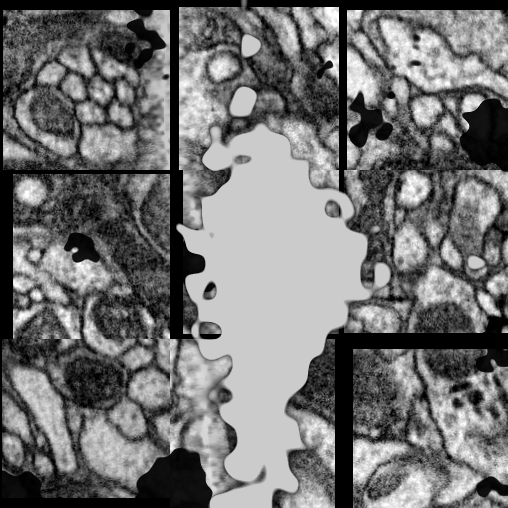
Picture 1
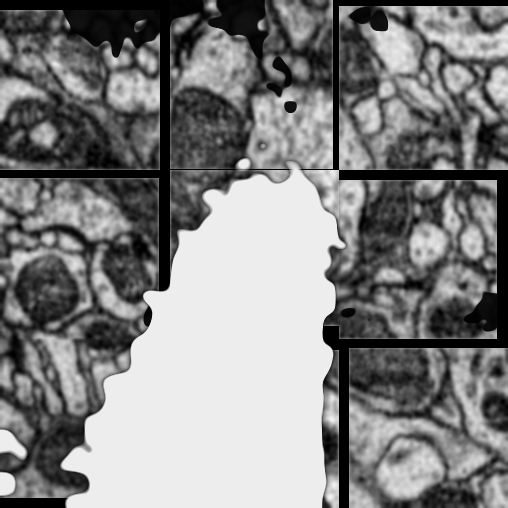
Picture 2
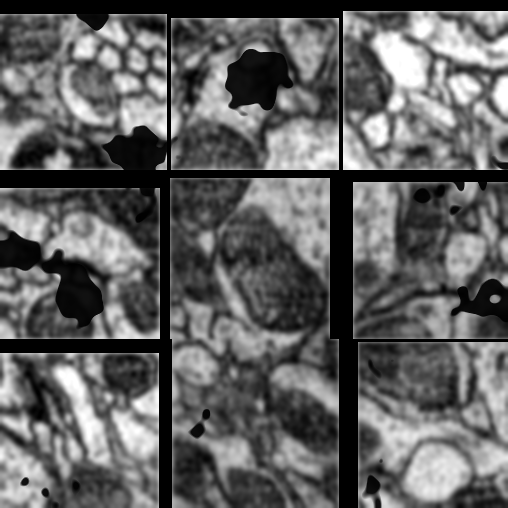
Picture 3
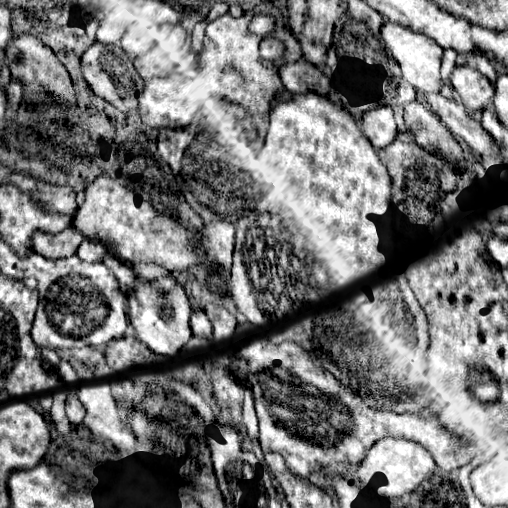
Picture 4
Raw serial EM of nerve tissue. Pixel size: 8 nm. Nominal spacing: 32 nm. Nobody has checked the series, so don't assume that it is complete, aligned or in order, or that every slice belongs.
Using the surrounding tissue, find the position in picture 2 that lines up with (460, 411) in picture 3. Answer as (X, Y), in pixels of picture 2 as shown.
(432, 412)

